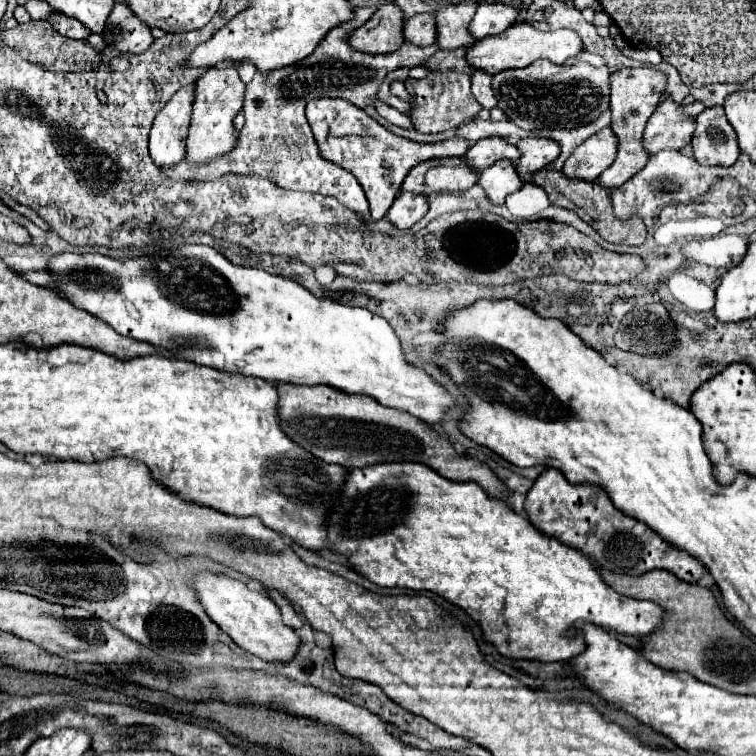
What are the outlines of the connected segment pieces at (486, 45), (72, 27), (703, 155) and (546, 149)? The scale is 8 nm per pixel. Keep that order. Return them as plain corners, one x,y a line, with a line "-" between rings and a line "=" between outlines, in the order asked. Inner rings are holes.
517,23
517,25
509,27
505,33
499,33
493,37
483,37
481,41
475,41
467,49
465,57
473,69
495,75
495,73
505,71
505,69
527,67
535,59
549,59
553,63
563,63
567,57
573,57
579,51
583,51
583,43
581,43
579,35
571,29
557,29
557,31
545,33
545,31
539,31
527,23
=
53,13
53,15
49,15
47,21
55,27
57,33
61,33
65,37
71,37
71,39
87,39
89,37
89,29
85,29
85,25
81,25
81,21
73,19
73,17
=
721,105
707,107
697,115
697,129
693,133
693,155
701,165
733,165
739,157
735,129
729,125
=
527,137
517,143
521,149
521,159
517,161
517,171
519,175
531,175
547,167
551,161
555,161
561,153
561,147
553,139
537,139
537,137

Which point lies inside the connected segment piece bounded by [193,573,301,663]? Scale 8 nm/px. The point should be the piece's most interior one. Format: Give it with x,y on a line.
250,618

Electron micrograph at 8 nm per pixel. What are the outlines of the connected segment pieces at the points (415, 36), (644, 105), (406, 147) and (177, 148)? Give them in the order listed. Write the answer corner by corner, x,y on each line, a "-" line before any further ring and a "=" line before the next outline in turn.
433,13
413,15
405,21
405,39
413,45
433,45
437,41
437,27
433,21
=
653,67
621,69
611,75
611,95
609,95
609,109
613,113
611,129
619,137
619,153
615,163
609,169
605,169
601,177
597,179
597,183
601,183
603,187
607,189
619,187
645,167
649,153
645,153
645,147
643,147
643,131
655,107
659,105
659,97
663,95
665,85
667,85
667,75
=
315,99
307,103
307,121
313,129
319,155
349,173
355,175
359,185
363,187
373,221
385,217
395,197
401,191
401,183
407,173
425,159
441,159
441,157
463,157
471,143
461,137
453,137
441,143
413,143
405,137
389,133
383,125
373,121
363,109
355,107
345,99
=
193,85
181,87
157,113
149,133
149,153
153,163
169,167
185,157
185,137
191,121

